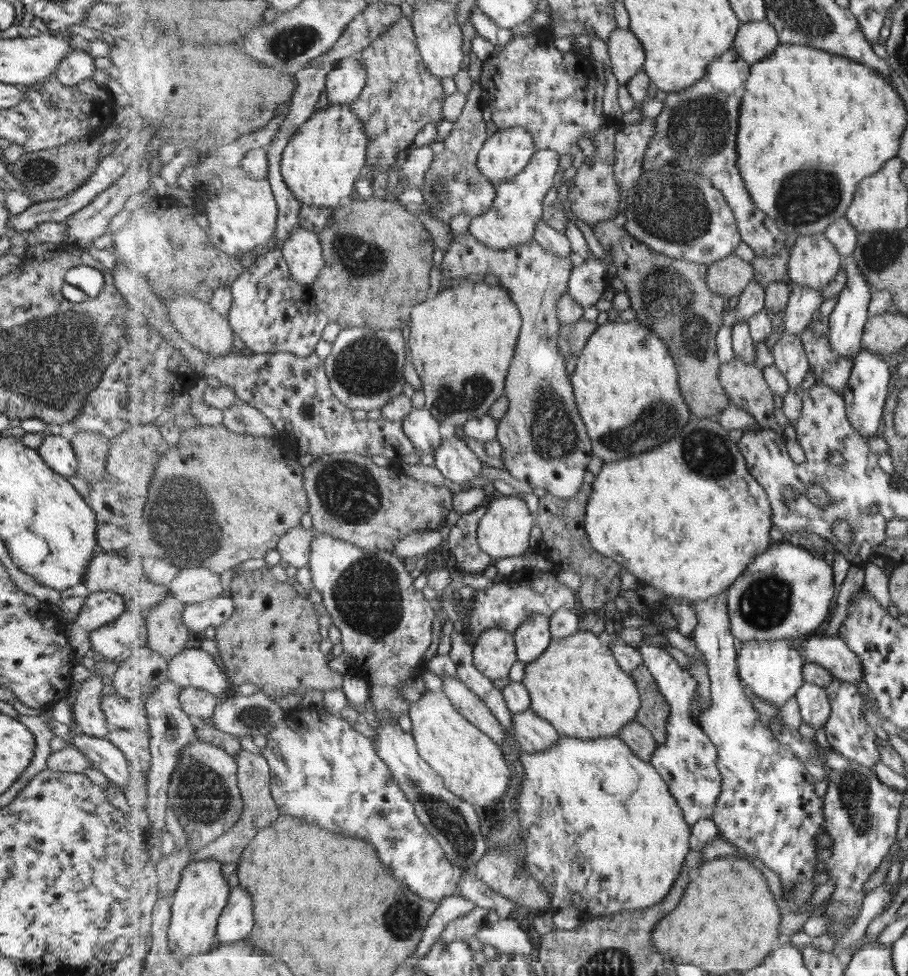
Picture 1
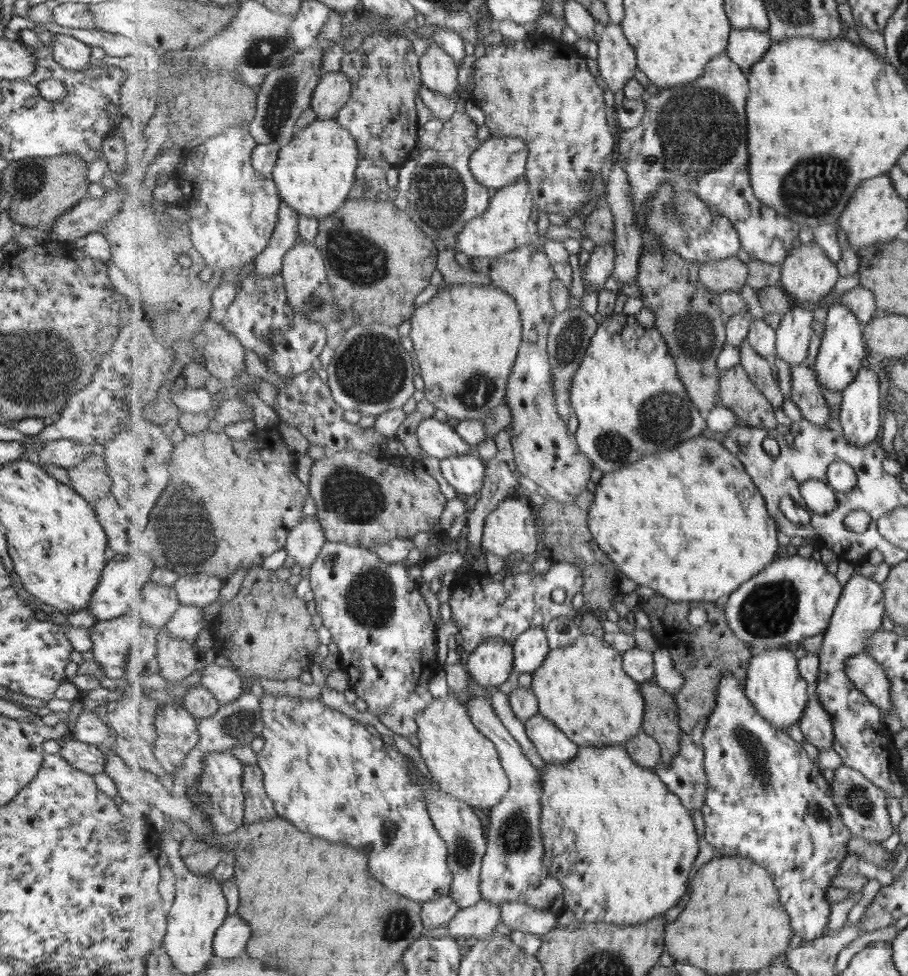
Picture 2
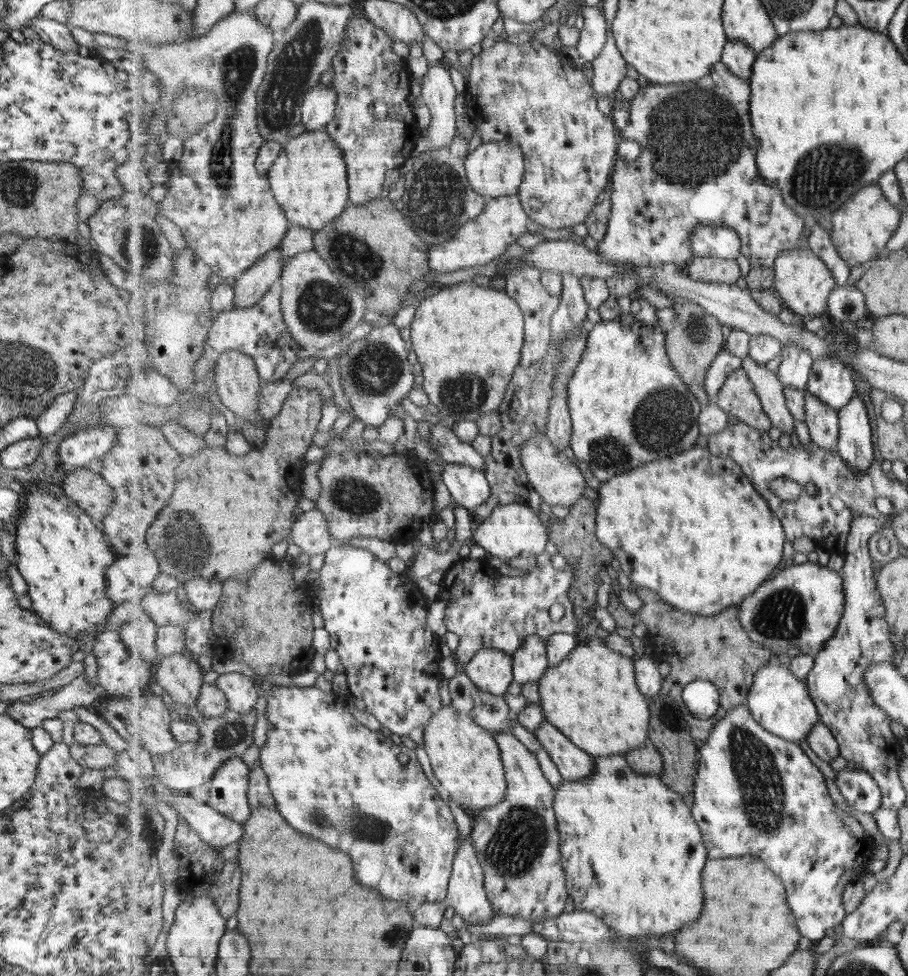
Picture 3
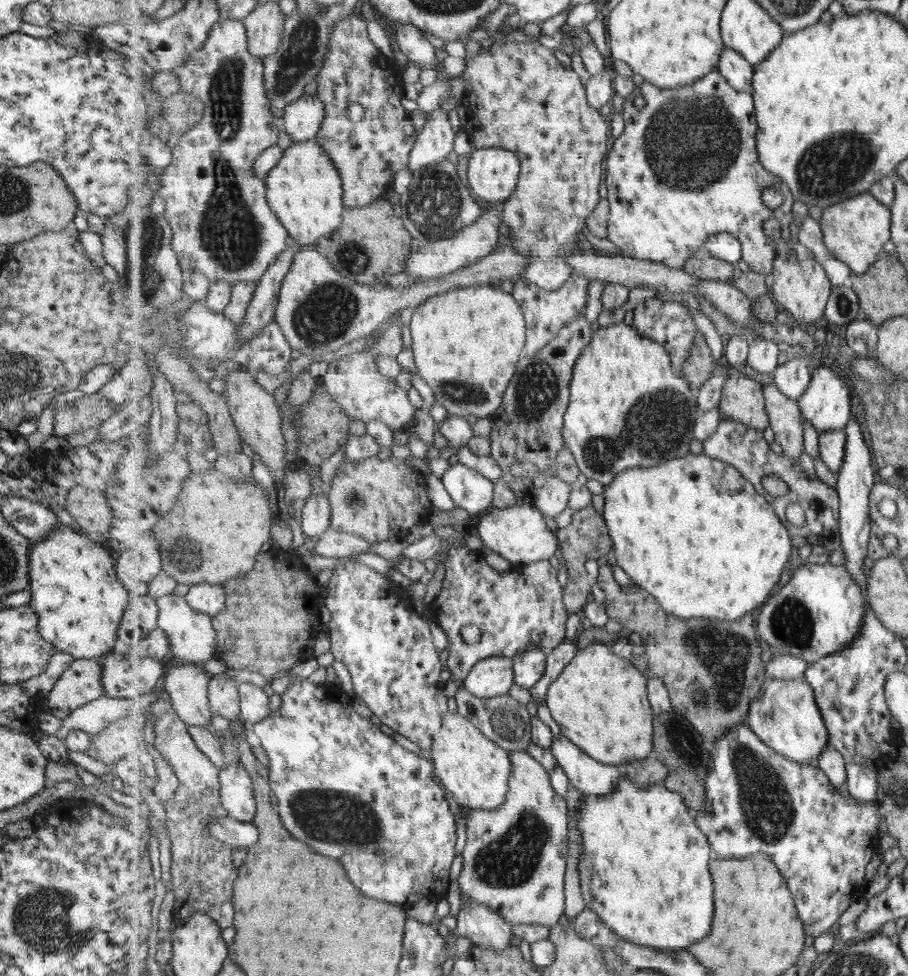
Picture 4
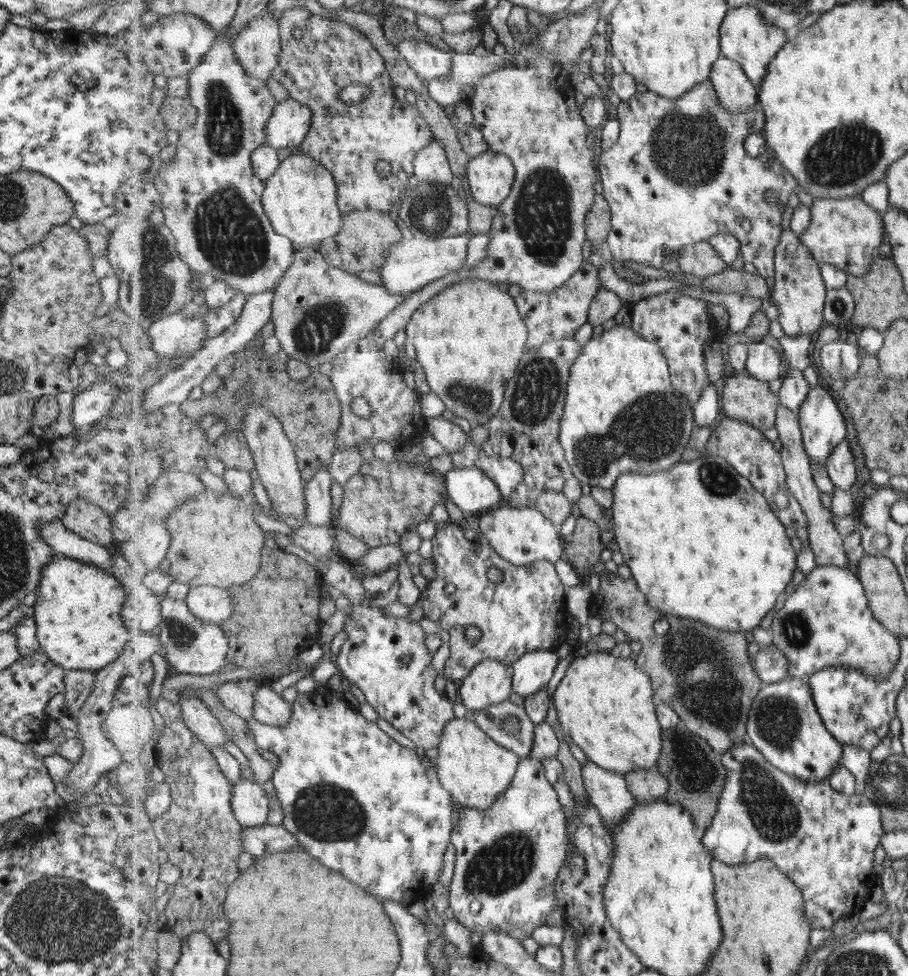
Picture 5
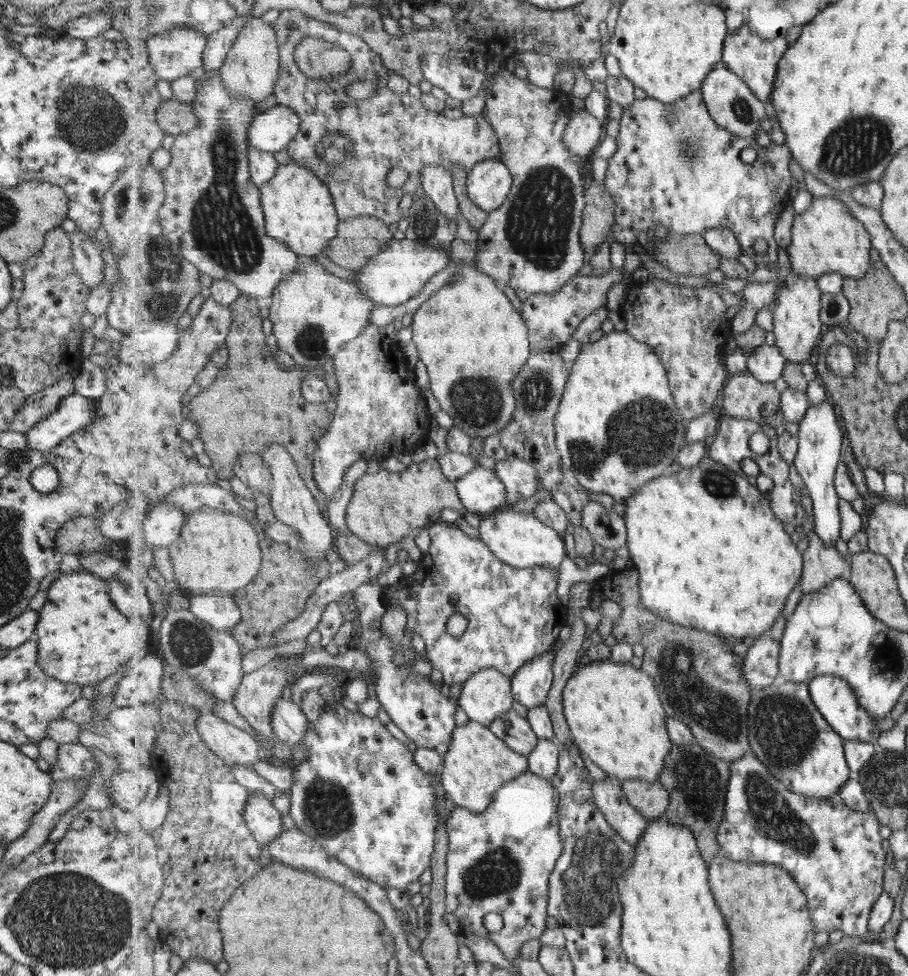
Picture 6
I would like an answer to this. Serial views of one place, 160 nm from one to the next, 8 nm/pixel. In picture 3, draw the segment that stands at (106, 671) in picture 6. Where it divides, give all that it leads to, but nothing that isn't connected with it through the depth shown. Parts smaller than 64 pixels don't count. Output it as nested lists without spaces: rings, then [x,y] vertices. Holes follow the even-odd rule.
[[[36,484],[21,485],[21,512],[15,524],[15,552],[17,552],[17,570],[27,585],[26,595],[30,607],[55,634],[75,639],[85,634],[97,634],[98,627],[108,627],[114,604],[106,597],[105,569],[113,563],[116,555],[108,547],[101,527],[96,527],[85,512],[81,512],[67,498],[55,498]]]

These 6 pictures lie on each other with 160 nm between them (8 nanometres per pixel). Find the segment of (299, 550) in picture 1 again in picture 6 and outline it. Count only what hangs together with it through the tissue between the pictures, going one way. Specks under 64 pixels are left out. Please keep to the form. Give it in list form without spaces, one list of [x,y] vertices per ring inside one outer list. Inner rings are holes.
[[[371,323],[361,335],[350,340],[334,356],[333,364],[340,388],[337,395],[338,410],[330,424],[330,430],[318,442],[314,454],[314,478],[329,502],[342,488],[344,476],[352,464],[372,455],[379,459],[386,459],[401,456],[401,454],[413,454],[417,448],[423,448],[423,444],[428,438],[429,424],[431,424],[429,419],[431,415],[427,411],[423,390],[415,385],[413,371],[407,367],[407,360],[402,355],[402,348],[395,341],[388,340],[381,334],[379,326]]]

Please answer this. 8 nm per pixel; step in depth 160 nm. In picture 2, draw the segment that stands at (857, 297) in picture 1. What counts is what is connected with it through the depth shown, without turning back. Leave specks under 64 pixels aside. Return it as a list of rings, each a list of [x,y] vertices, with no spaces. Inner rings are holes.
[[[843,303],[833,304],[827,310],[825,331],[815,360],[815,372],[821,385],[828,389],[844,391],[853,383],[865,358],[864,323],[855,311]]]

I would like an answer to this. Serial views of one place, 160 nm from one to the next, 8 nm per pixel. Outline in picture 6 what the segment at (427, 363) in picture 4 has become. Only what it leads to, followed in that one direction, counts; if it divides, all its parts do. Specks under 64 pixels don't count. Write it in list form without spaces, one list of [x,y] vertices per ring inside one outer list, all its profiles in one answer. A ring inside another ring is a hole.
[[[463,261],[450,281],[417,309],[411,324],[419,359],[427,364],[431,374],[432,392],[441,408],[454,418],[455,426],[472,438],[486,439],[509,426],[517,408],[512,382],[532,354],[526,320],[501,289],[492,276],[478,270],[473,263]]]

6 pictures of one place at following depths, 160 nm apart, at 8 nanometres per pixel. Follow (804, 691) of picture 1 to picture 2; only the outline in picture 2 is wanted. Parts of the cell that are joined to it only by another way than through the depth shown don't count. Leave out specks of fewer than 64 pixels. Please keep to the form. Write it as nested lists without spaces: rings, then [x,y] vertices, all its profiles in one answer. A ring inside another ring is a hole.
[[[813,693],[808,700],[807,708],[798,722],[805,738],[819,749],[833,749],[835,727],[828,713],[828,708],[823,706],[819,697]]]

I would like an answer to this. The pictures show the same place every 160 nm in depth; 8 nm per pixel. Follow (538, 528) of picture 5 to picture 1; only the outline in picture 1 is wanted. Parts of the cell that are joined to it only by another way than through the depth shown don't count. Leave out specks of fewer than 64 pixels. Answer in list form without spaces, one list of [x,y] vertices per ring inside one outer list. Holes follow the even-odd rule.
[[[499,496],[488,500],[487,514],[483,516],[478,530],[478,543],[483,552],[489,554],[494,560],[507,557],[519,558],[529,549],[531,528],[536,521],[536,515],[531,513],[525,500],[517,496]]]

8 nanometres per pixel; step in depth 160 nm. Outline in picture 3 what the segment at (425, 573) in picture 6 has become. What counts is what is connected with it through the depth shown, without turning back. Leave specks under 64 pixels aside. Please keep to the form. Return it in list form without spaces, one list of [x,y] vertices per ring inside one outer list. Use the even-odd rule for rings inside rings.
[[[543,554],[541,558],[543,560],[523,576],[500,574],[487,562],[487,557],[459,559],[445,573],[438,598],[446,604],[446,628],[459,636],[454,655],[460,671],[483,649],[496,648],[513,656],[529,635],[539,635],[546,640],[555,633],[573,635],[578,623],[584,622],[573,614],[575,604],[570,596],[572,582],[578,576],[575,566],[568,563],[563,570],[555,570],[549,554]],[[555,604],[564,607],[564,615],[557,622],[549,614]]]

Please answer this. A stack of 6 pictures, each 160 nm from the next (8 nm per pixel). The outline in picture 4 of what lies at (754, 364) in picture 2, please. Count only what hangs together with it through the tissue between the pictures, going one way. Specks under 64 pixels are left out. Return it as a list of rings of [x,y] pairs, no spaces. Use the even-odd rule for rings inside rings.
[[[775,382],[764,386],[764,396],[775,441],[783,448],[787,459],[797,466],[799,465],[797,458],[803,454],[803,448],[805,451],[800,404],[783,394]]]

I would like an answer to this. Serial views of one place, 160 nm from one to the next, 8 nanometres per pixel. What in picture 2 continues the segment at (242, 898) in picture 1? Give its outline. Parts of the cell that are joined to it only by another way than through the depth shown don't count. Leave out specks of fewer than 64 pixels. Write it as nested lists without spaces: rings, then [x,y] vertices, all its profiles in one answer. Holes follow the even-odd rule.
[[[237,914],[225,919],[214,938],[214,953],[223,960],[237,958],[245,952],[251,938],[251,926]]]

